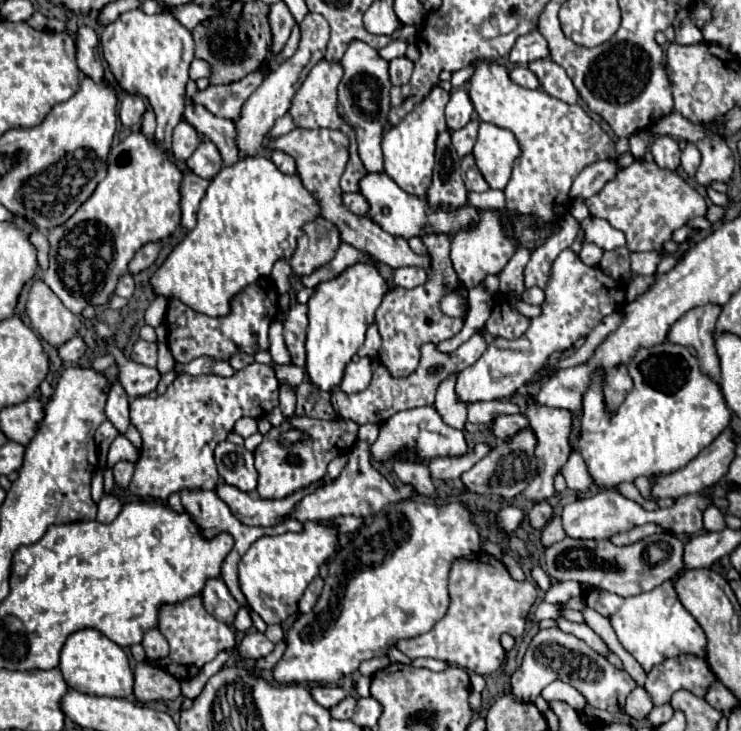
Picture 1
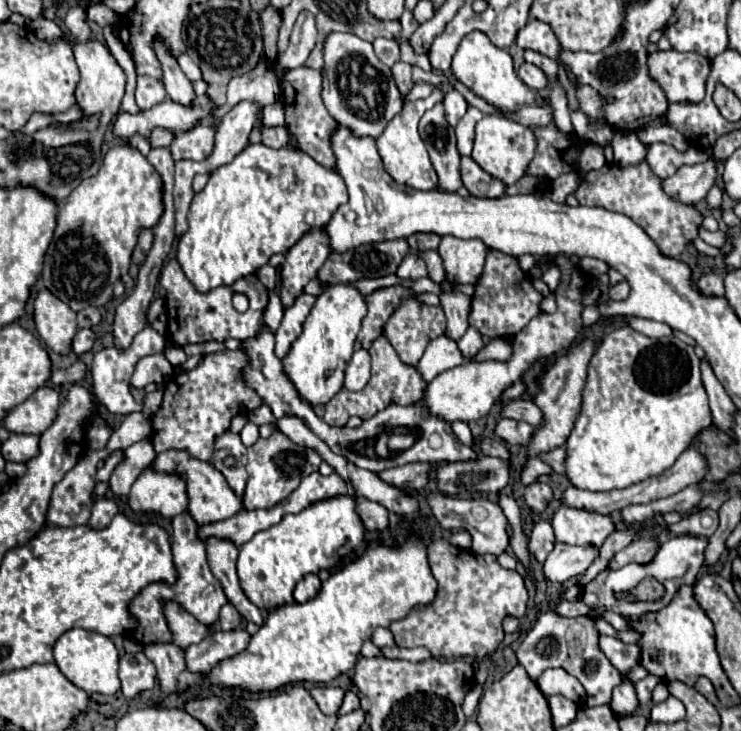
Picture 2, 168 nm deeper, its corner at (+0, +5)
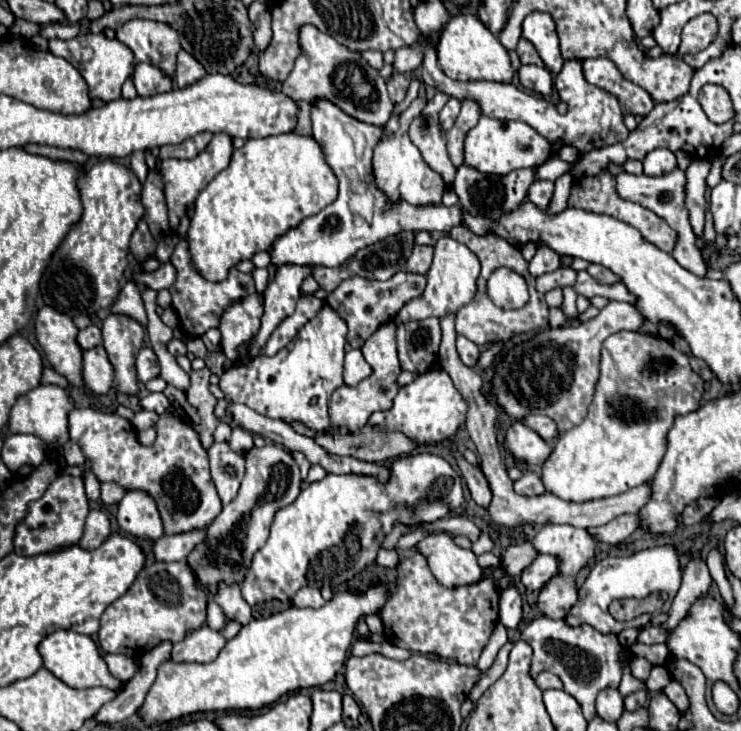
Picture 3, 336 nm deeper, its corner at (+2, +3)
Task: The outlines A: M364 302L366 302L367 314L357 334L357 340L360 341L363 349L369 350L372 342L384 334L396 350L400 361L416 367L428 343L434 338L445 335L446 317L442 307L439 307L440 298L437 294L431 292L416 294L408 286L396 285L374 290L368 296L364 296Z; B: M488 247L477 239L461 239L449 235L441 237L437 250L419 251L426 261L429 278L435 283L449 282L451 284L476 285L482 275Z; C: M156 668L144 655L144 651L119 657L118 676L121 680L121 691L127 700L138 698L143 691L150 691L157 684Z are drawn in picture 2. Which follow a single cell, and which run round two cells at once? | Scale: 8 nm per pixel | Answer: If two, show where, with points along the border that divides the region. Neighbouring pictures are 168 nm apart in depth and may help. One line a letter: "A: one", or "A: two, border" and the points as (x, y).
A: two, border (438, 306), (409, 297), (389, 315), (383, 325), (383, 333)
B: two, border (437, 250), (442, 265), (446, 280)
C: one

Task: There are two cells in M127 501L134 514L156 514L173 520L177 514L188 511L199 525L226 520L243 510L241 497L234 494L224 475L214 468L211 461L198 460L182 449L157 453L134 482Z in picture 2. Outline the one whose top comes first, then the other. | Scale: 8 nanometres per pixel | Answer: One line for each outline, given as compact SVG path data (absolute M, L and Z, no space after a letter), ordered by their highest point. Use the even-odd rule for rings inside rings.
M168 449L165 452L157 453L149 467L159 474L178 475L183 479L186 484L188 500L186 511L199 525L226 520L243 510L241 497L234 494L234 491L226 483L224 475L214 468L211 461L198 460L186 450Z
M147 467L134 482L127 501L134 514L156 514L173 520L186 511L186 484L178 475L159 474Z

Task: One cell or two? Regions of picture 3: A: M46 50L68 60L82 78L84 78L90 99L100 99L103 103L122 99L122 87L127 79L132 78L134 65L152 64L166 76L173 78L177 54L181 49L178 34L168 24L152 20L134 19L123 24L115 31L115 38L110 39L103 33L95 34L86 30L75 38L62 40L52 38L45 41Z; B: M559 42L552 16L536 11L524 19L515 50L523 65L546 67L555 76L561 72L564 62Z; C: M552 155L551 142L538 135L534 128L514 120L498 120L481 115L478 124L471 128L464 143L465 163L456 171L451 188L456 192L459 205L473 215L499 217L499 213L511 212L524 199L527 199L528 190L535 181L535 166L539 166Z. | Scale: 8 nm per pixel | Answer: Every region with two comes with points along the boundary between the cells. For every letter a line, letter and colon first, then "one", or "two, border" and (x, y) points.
A: two, border (115, 38), (131, 51), (134, 64)
B: two, border (521, 38), (524, 37), (531, 43), (545, 66)
C: two, border (464, 163), (483, 173), (497, 175), (524, 167), (533, 168)

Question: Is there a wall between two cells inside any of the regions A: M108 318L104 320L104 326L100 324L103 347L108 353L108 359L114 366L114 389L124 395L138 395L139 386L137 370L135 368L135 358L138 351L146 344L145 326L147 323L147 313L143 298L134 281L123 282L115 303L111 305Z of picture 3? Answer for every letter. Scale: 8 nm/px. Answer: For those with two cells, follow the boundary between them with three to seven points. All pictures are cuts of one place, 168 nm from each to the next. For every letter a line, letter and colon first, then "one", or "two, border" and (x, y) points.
A: two, border (109, 312), (125, 313), (144, 326)

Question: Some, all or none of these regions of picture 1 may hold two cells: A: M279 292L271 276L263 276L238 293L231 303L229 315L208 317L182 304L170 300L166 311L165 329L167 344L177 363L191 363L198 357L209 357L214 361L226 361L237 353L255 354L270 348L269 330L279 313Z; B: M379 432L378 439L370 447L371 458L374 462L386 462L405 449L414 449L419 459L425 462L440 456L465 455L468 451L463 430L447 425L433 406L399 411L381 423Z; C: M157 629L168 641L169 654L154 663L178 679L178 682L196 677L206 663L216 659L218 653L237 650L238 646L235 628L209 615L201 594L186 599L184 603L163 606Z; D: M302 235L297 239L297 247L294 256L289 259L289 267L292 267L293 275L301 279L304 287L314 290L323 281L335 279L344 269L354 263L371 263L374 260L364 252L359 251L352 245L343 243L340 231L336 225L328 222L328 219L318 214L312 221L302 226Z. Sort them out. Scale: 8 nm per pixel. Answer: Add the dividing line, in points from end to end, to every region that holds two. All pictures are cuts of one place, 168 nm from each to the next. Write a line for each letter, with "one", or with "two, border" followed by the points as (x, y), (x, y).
A: one
B: one
C: one
D: two, border (342, 243), (336, 248), (331, 258), (322, 266), (318, 266), (310, 273), (298, 277)

